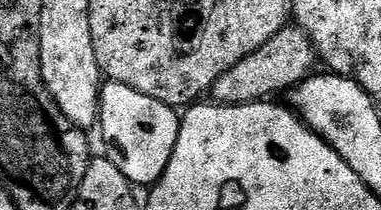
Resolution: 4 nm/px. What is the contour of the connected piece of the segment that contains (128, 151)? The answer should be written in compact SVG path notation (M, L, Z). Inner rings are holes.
M109 81L102 86L99 131L113 142L117 152L112 152L112 161L130 183L156 183L163 169L167 169L171 161L171 153L175 149L180 128L178 112L163 105L163 101L155 101L155 97L147 97L147 93L131 89L131 85Z

